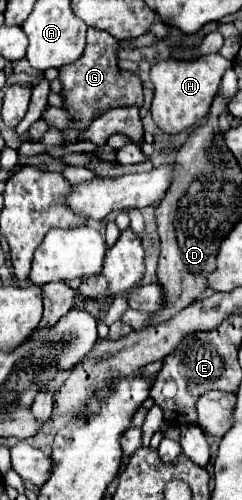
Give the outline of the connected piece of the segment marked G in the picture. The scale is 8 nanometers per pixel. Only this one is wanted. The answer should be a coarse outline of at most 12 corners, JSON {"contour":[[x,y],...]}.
{"contour":[[89,28],[83,56],[59,68],[63,130],[79,138],[101,108],[143,106],[139,76],[121,76],[121,42]]}

